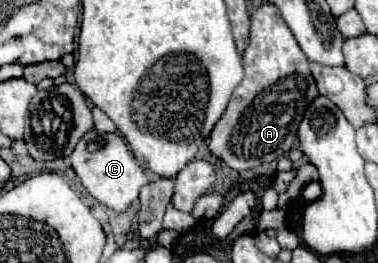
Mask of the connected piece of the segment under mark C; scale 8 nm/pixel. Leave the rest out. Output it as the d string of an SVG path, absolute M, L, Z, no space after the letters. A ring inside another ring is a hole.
M91 130L83 134L83 138L79 140L71 154L71 166L79 176L83 188L97 202L109 206L115 212L125 212L139 198L139 190L145 184L149 184L149 178L135 160L135 154L131 154L131 148L127 146L125 138L119 136L117 132L101 134L97 130Z

